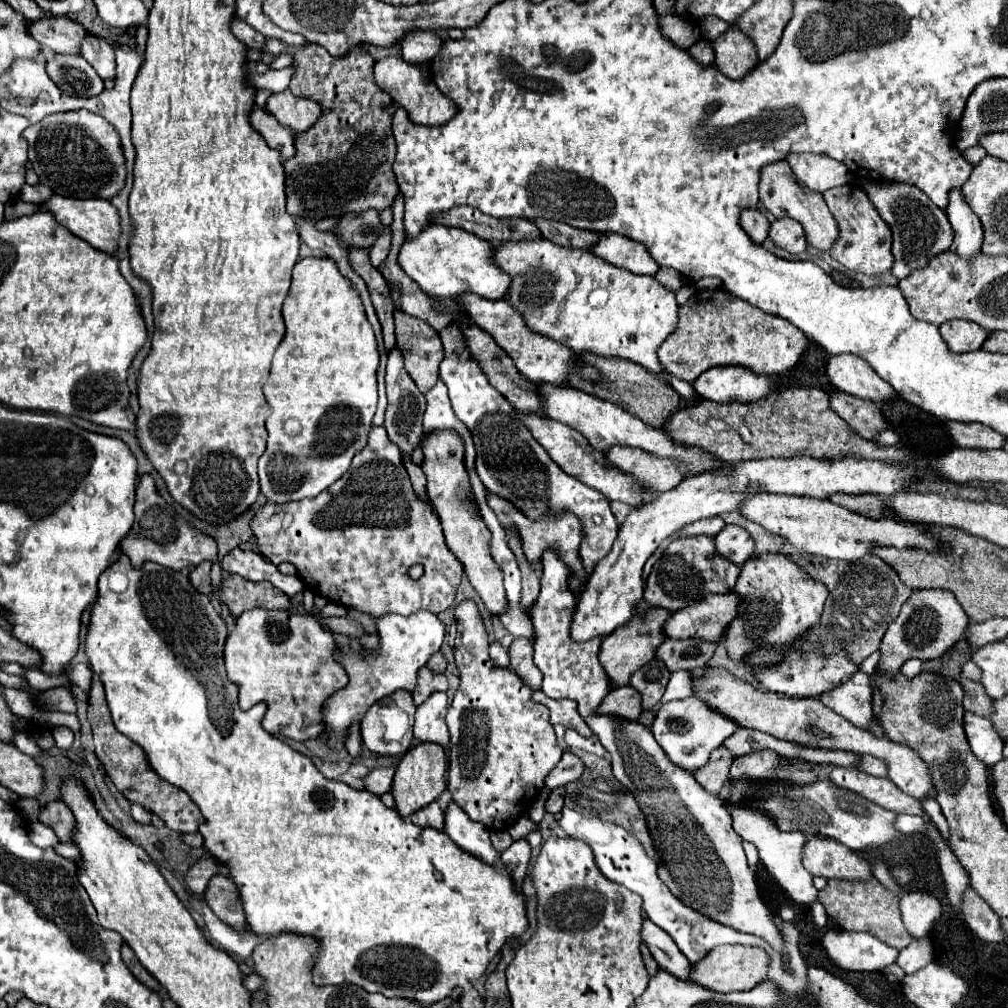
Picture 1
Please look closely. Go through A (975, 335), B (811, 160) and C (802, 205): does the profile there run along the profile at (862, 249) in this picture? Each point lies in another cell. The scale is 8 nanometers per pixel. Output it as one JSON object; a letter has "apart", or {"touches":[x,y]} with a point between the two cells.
{"A":"apart","B":{"touches":[837,185]},"C":{"touches":[834,218]}}

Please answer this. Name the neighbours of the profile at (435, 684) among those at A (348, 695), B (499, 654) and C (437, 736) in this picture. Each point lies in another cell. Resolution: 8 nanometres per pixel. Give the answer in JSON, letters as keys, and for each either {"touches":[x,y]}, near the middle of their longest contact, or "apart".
{"A":{"touches":[416,678]},"B":"apart","C":{"touches":[429,696]}}

